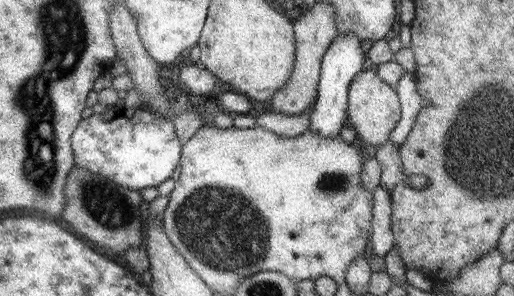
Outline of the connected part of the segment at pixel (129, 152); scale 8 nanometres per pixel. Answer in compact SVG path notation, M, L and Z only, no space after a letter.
M118 99L103 114L82 118L71 133L70 147L75 167L139 192L171 177L179 164L181 146L171 117L158 117L141 107L125 109L123 104Z

